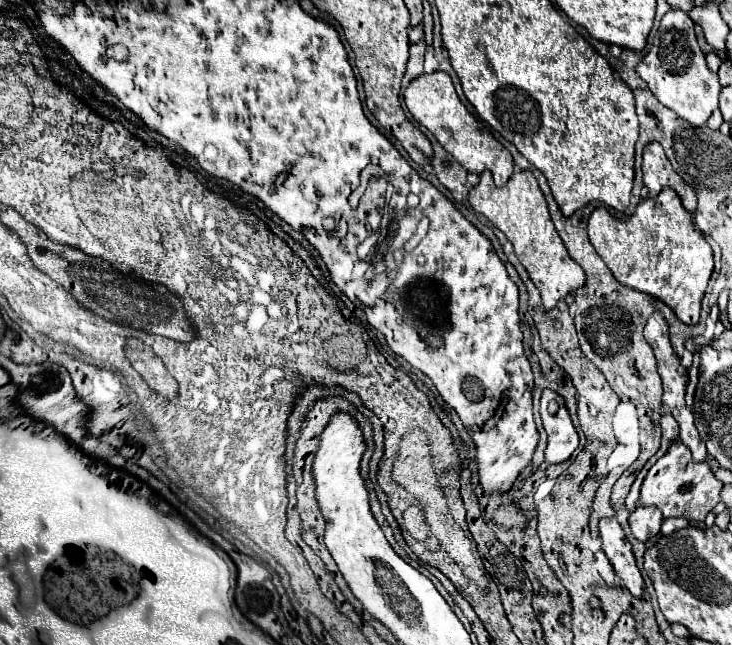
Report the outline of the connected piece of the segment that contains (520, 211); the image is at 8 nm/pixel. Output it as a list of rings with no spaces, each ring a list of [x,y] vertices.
[[[483,171],[479,185],[469,193],[469,203],[513,243],[515,255],[539,289],[545,309],[553,309],[559,299],[567,297],[573,289],[579,289],[585,283],[585,271],[569,257],[559,233],[553,227],[545,197],[531,171],[515,171],[503,187],[495,187],[491,171]]]

